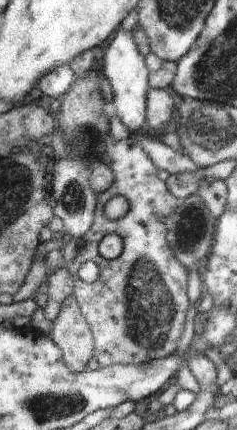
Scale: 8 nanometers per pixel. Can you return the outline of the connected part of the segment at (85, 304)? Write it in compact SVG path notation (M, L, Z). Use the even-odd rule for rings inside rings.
M108 134L105 139L103 161L112 168L115 177L114 183L106 191L97 194L98 205L92 225L81 237L76 258L67 268L73 281L72 295L79 303L79 308L90 326L95 341L93 357L98 360L100 367L105 368L114 364L140 365L175 353L180 335L184 331L186 311L191 307L186 295L189 273L173 254L166 237L166 224L157 216L172 215L180 200L172 195L167 183L158 178L157 167L136 139L129 137L116 140ZM116 195L126 197L129 208L120 219L110 219L102 210L104 205ZM113 232L122 237L123 251L117 258L107 260L98 252L98 245L105 235ZM90 260L100 267L100 279L94 283L87 283L78 276L80 265Z

